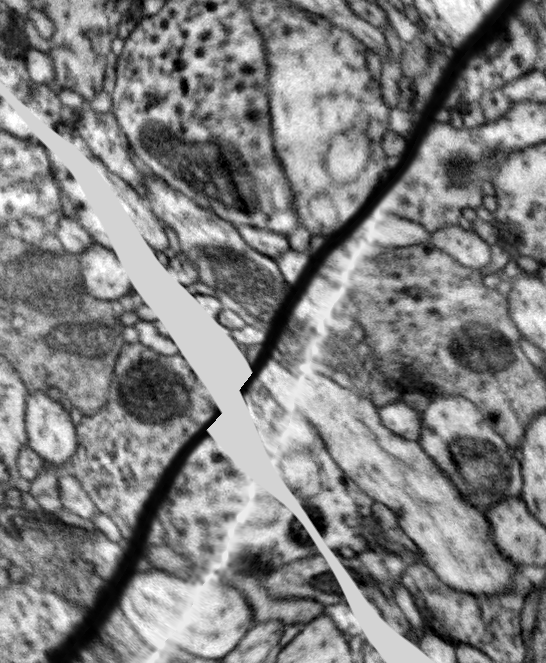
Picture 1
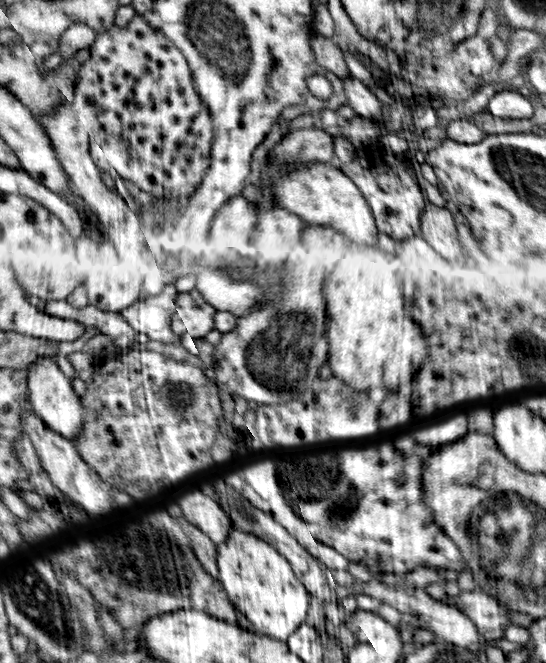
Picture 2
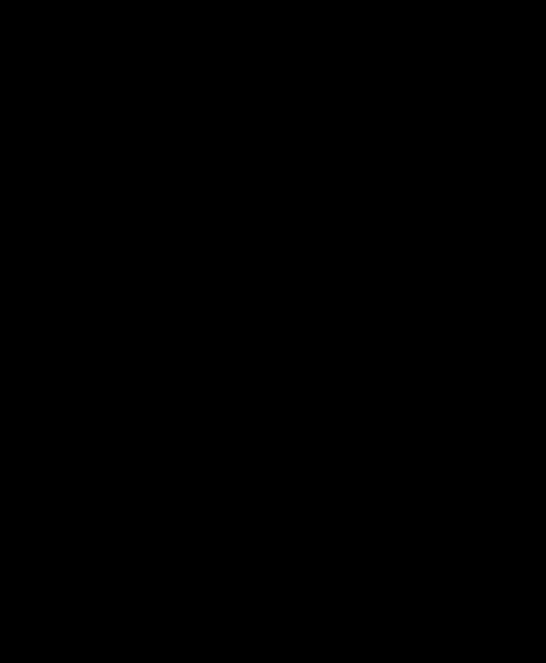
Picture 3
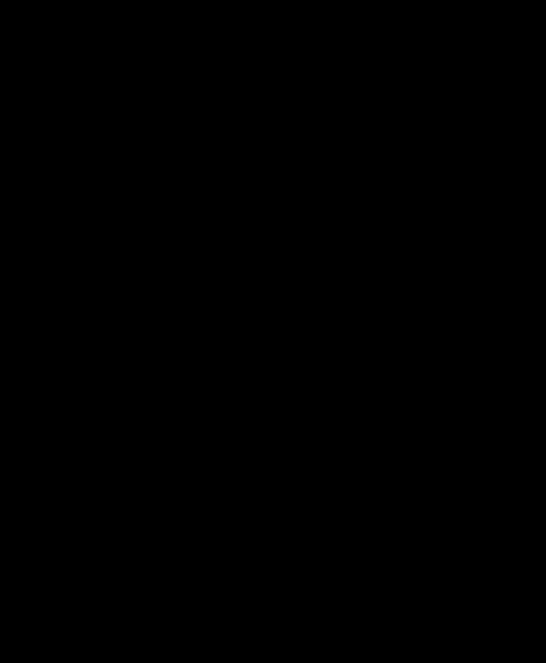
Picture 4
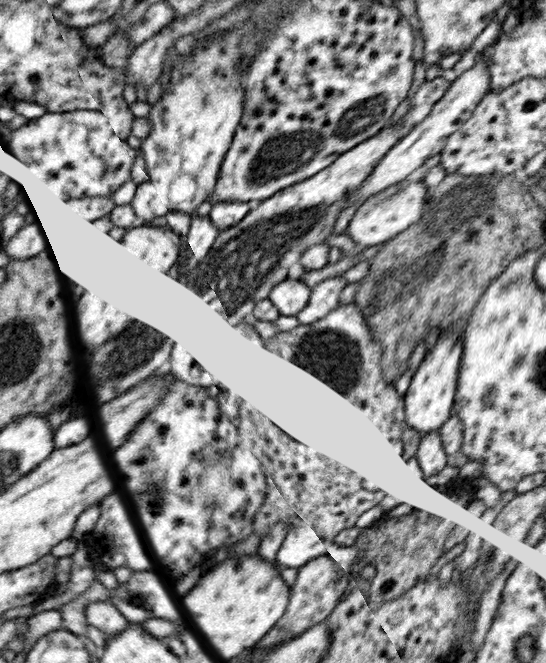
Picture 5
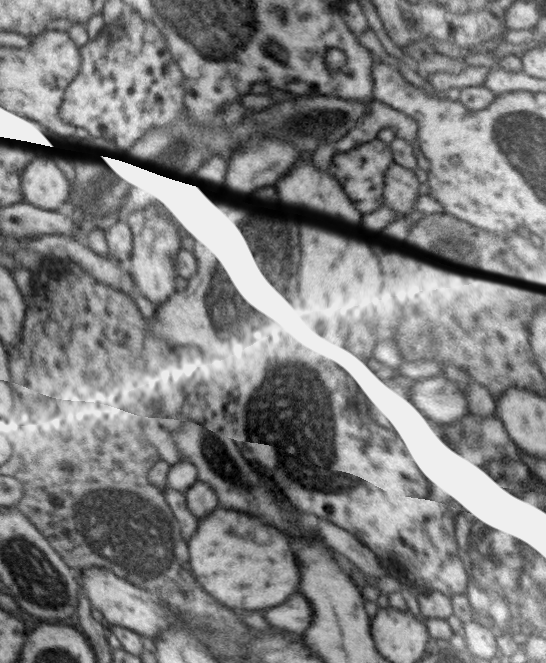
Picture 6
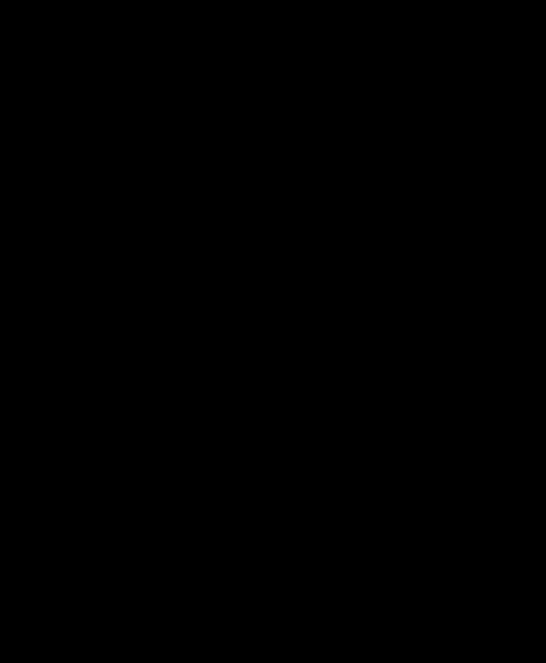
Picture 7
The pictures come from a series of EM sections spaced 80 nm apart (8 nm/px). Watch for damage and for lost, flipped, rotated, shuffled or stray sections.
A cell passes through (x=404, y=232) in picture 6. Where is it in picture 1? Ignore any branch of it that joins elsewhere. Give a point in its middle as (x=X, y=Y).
(x=391, y=232)

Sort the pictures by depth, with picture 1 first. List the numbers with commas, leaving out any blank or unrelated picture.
1, 5, 2, 6

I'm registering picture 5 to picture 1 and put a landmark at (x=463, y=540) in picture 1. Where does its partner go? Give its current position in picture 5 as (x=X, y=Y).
(x=11, y=524)

